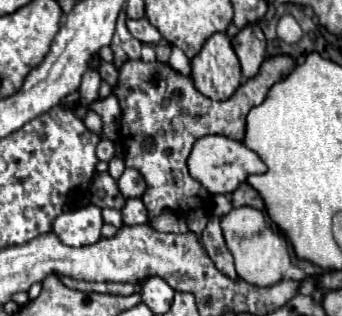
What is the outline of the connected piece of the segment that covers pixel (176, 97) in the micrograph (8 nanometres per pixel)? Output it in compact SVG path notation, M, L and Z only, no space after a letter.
M288 55L266 59L256 77L244 81L226 101L212 101L204 97L194 87L190 77L174 71L162 61L126 61L118 69L118 83L112 87L112 95L118 99L122 109L120 135L122 143L126 145L124 163L126 167L136 169L146 181L142 201L150 219L158 217L162 211L186 215L192 209L208 209L212 195L188 173L186 161L192 145L206 135L226 135L230 139L242 141L246 133L248 111L260 105L268 89L288 77L292 69L294 61Z

